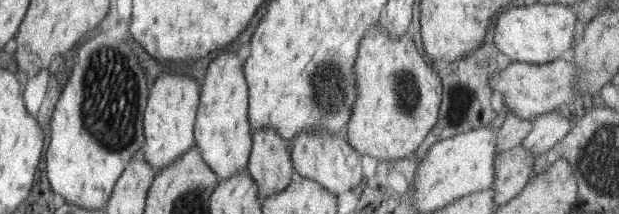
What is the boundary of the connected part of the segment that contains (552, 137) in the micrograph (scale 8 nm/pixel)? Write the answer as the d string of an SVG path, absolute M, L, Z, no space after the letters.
M559 110L539 115L532 119L532 129L522 140L534 156L551 150L572 129L575 118L565 118Z

